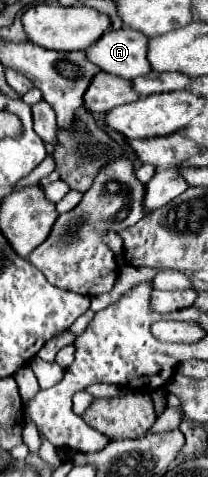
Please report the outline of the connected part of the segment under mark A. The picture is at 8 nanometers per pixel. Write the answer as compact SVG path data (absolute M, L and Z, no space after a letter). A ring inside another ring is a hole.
M118 29L104 33L86 53L102 71L132 81L152 71L146 57L148 41L150 37L136 29Z

